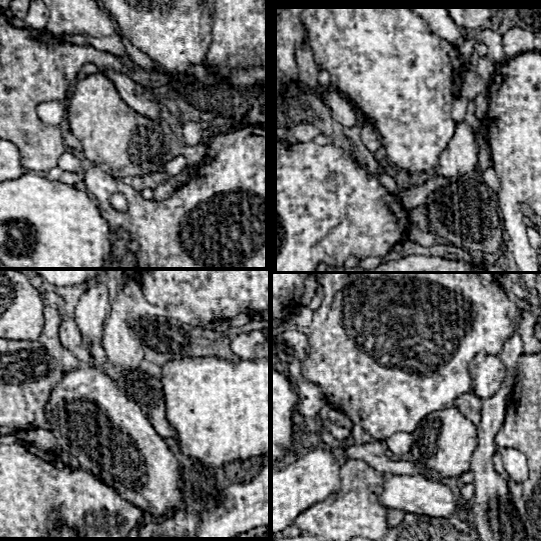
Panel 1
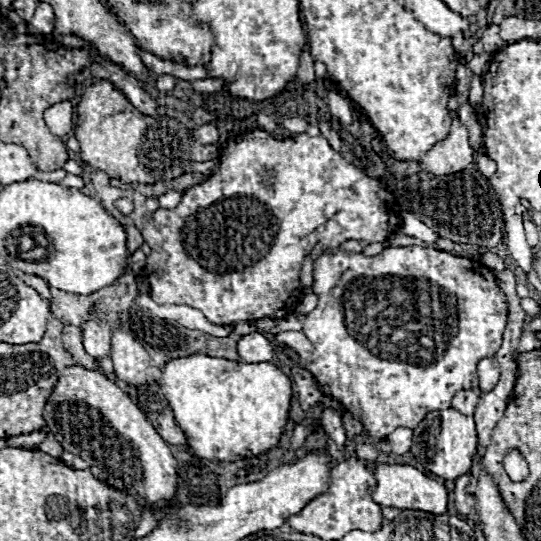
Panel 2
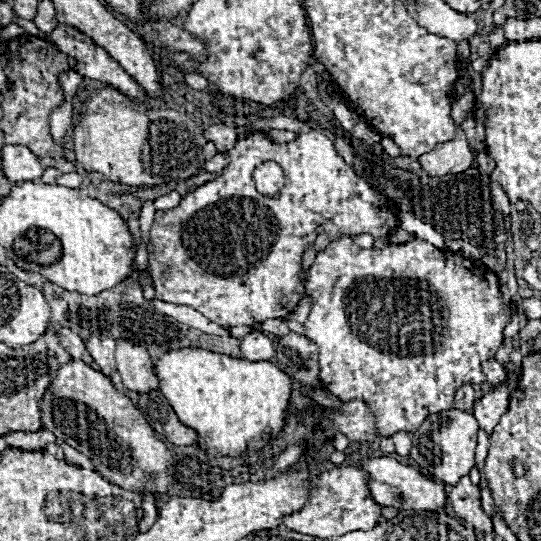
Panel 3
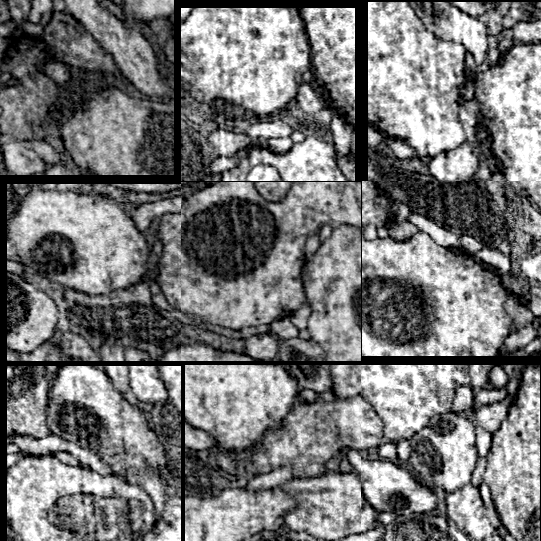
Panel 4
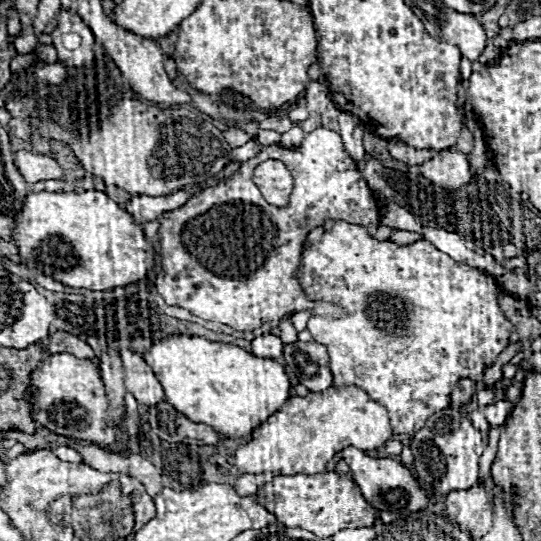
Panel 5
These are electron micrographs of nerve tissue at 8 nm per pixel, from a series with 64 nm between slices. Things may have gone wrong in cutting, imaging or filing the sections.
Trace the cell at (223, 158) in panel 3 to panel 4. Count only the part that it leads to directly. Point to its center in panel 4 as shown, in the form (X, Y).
(224, 163)

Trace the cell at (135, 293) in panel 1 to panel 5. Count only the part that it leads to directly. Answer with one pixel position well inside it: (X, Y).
(140, 380)

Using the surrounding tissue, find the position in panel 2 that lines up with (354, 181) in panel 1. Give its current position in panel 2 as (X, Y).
(348, 173)

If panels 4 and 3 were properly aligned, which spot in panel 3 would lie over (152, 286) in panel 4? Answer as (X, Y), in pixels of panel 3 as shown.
(146, 283)

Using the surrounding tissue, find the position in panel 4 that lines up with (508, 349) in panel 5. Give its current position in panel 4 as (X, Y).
(509, 344)

